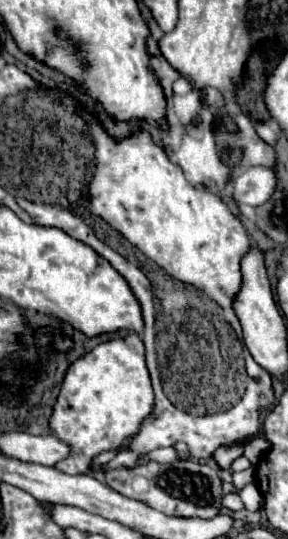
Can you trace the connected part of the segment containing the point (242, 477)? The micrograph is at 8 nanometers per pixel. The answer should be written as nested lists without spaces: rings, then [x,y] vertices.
[[[250,467],[250,469],[246,469],[246,471],[234,473],[234,475],[232,475],[232,477],[234,477],[234,487],[236,487],[236,489],[242,489],[244,485],[254,483],[254,473],[256,473],[256,467]]]

